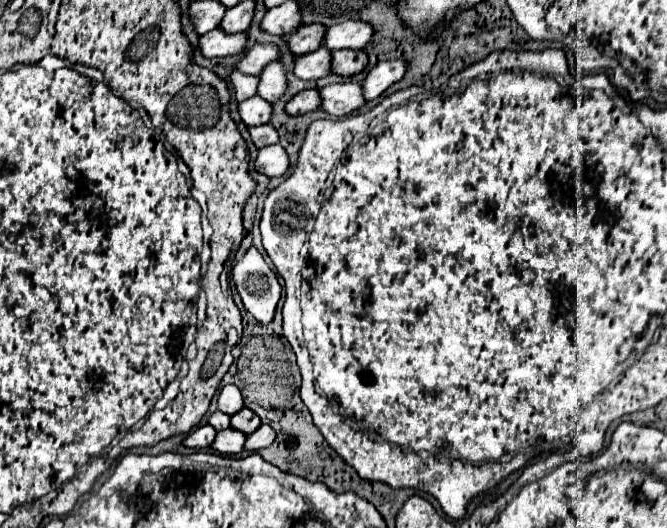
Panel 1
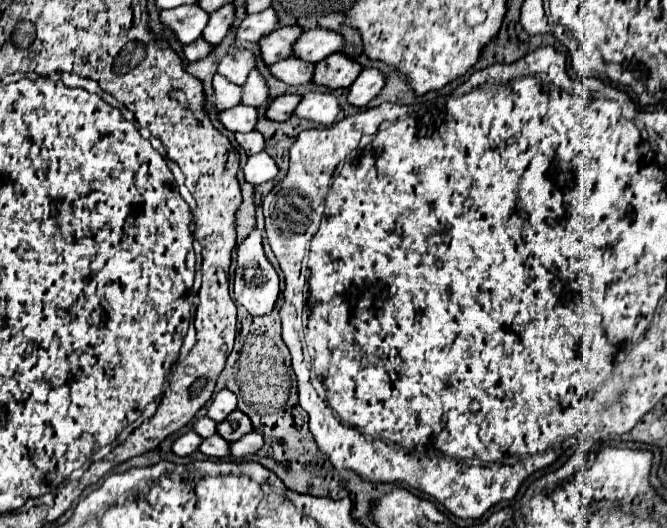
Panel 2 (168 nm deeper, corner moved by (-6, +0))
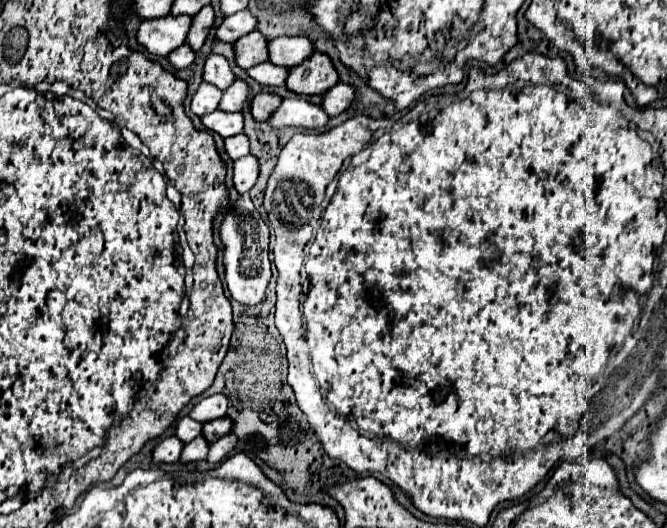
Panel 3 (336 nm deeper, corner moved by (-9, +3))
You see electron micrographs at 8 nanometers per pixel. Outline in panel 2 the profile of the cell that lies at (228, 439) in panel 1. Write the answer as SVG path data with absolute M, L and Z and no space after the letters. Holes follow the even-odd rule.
M214 434L210 438L206 438L200 448L200 452L204 452L206 456L214 456L214 458L224 458L230 456L230 442L226 442L220 434Z

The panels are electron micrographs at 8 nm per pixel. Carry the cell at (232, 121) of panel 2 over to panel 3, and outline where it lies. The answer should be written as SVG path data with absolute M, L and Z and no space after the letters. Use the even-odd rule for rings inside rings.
M213 111L201 117L201 123L207 131L213 131L221 135L223 139L233 137L243 131L243 117L241 113L225 113L225 111Z

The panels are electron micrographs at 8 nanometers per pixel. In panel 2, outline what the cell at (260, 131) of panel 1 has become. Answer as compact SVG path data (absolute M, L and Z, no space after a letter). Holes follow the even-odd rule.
M252 130L250 134L236 134L236 140L246 150L246 154L258 154L266 148L266 138L258 130Z

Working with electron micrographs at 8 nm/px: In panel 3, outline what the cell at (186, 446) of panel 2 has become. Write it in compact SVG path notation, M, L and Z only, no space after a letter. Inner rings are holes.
M167 437L153 449L153 463L175 463L177 457L181 455L181 441L177 437Z

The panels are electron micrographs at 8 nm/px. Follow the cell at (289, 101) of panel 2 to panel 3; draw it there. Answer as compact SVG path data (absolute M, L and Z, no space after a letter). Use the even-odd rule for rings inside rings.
M257 93L251 101L253 119L265 121L265 117L269 117L269 113L273 113L273 109L277 109L279 103L281 103L281 97L277 97L273 93Z

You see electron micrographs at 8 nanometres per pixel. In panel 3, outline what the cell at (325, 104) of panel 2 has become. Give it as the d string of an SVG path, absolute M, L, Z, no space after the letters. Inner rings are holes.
M283 99L281 105L271 113L267 123L273 129L281 127L305 127L305 129L317 129L325 127L329 121L327 113L321 109L321 105L307 103L305 99Z

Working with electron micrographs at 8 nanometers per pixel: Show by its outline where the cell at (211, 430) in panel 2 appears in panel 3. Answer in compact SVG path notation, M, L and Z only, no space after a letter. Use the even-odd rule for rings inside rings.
M181 417L181 419L175 423L173 435L175 435L179 441L189 443L189 441L193 441L195 437L201 435L201 423L199 423L199 421L193 421L191 417Z

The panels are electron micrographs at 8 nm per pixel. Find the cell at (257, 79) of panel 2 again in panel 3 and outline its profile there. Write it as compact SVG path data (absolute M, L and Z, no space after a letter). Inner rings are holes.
M237 79L223 91L223 97L221 97L217 109L221 109L221 111L241 111L245 101L247 101L247 83Z

